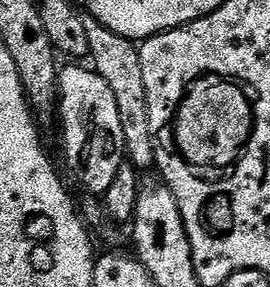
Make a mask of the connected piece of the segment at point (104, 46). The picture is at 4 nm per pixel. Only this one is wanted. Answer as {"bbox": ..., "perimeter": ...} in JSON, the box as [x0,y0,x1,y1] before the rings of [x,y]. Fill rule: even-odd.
{"bbox":[83,16,155,171],"perimeter":[[[88,16],[83,17],[83,32],[87,32],[92,69],[103,76],[103,80],[107,80],[107,85],[115,96],[119,120],[123,123],[123,140],[128,161],[138,171],[152,171],[155,166],[155,148],[151,140],[151,116],[147,116],[147,88],[143,88],[143,64],[138,43],[132,38],[124,38],[111,32],[111,28]]]}

